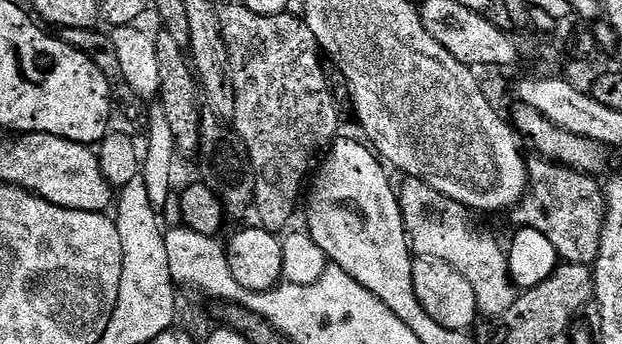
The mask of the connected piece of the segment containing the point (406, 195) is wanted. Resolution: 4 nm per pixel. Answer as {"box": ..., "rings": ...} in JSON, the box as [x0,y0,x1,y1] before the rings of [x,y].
{"box":[399,178,519,317],"rings":[[[406,178],[405,184],[399,187],[399,198],[401,200],[401,216],[405,222],[405,231],[409,235],[409,245],[412,254],[417,257],[431,257],[441,259],[447,265],[451,265],[463,277],[467,277],[471,289],[475,289],[475,301],[477,310],[482,316],[496,317],[502,311],[511,309],[513,303],[518,302],[519,291],[512,279],[509,277],[509,257],[506,248],[489,231],[480,231],[472,223],[470,212],[461,203],[440,195],[431,185],[427,185],[418,179]]]}

